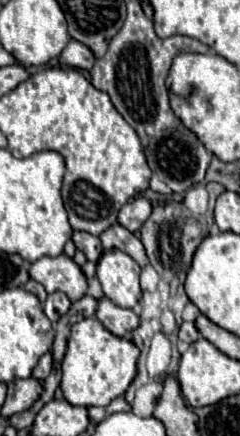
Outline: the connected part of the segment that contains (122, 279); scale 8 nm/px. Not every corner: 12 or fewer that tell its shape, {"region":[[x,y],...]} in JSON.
{"region":[[121,250],[97,262],[103,294],[121,308],[141,298],[141,266]]}

